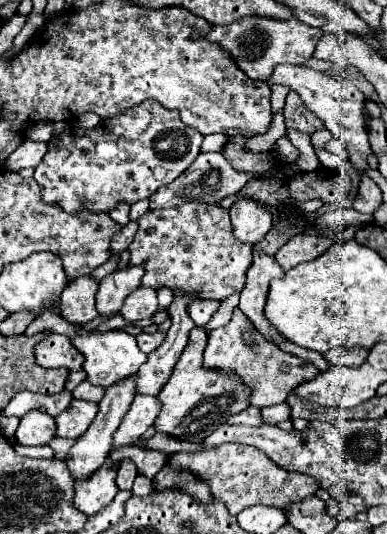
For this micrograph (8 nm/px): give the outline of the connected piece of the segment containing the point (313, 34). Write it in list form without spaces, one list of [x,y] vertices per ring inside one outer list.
[[[243,17],[229,25],[211,25],[211,29],[203,35],[199,35],[207,41],[217,43],[223,51],[231,55],[231,59],[241,67],[241,71],[251,79],[267,81],[273,73],[273,69],[281,63],[305,63],[313,57],[315,47],[319,39],[323,37],[323,31],[317,27],[309,27],[305,23],[299,23],[297,19],[267,19],[267,17]]]

